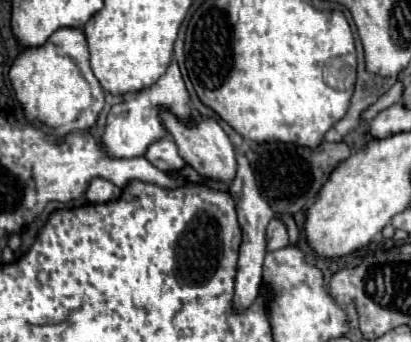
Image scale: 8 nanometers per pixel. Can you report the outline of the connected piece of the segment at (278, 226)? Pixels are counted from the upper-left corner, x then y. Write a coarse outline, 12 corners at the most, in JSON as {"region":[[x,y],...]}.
{"region":[[275,216],[267,226],[267,250],[289,244],[283,218]]}

